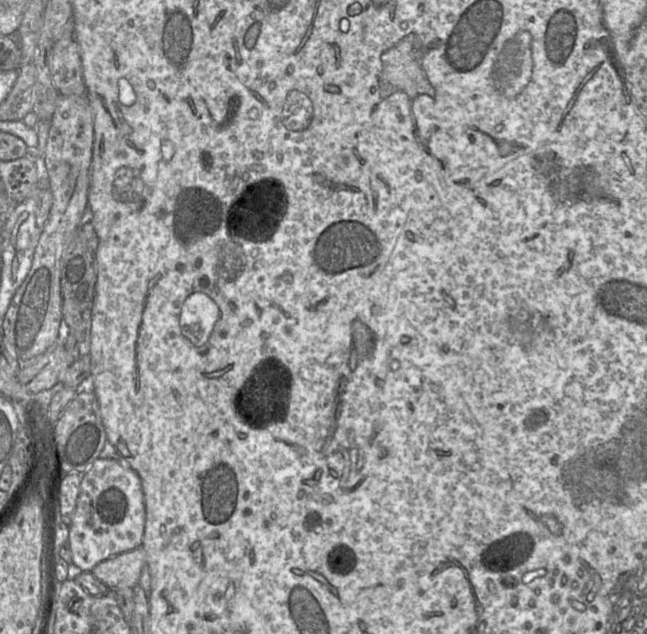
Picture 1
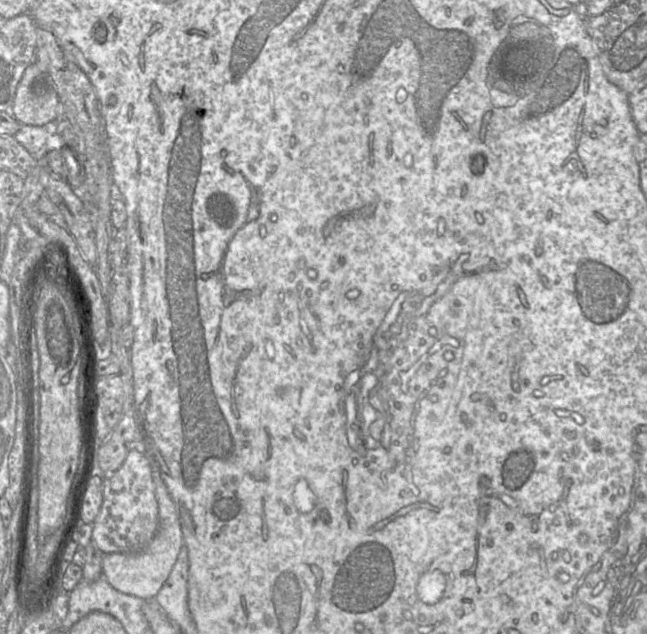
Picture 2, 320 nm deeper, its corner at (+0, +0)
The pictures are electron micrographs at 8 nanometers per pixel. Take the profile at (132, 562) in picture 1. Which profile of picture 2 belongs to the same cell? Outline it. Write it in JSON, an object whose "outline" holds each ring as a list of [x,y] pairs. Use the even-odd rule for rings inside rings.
{"outline":[[[154,472],[155,493],[158,502],[158,529],[148,546],[138,553],[113,552],[103,554],[102,573],[116,590],[139,597],[154,600],[154,597],[168,578],[177,556],[183,546],[183,535],[177,507],[158,472]]]}

